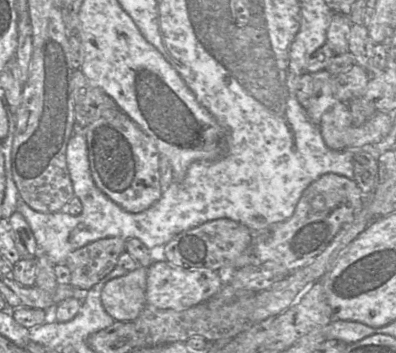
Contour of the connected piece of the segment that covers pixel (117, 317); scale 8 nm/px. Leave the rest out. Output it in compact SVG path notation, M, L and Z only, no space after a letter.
M139 265L103 287L102 305L115 321L134 321L146 306L147 272L147 267Z

